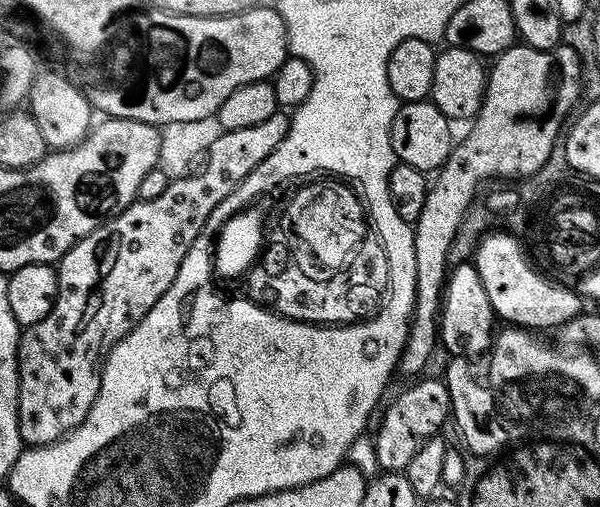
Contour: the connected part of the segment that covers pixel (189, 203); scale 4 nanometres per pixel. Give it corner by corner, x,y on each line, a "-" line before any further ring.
278,111
270,115
266,123
225,129
208,149
208,166
201,173
192,171
188,176
169,180
162,195
133,201
118,216
111,217
90,231
90,235
83,237
69,253
60,258
58,299
50,315
46,315
42,323
27,326
20,335
17,419
25,446
52,445
84,422
100,393
100,373
104,370
104,358
108,352
132,330
137,321
148,314
150,307
154,307
154,303
158,303
166,291
170,291
170,283
174,283
174,275
178,275
178,267
182,267
182,259
186,259
190,243
198,239
206,219
210,219
210,211
214,211
214,207
218,207
218,203
222,203
222,199
226,199
226,195
230,195
230,191
234,191
234,187
238,187
238,183
242,183
250,171
258,168
276,150
278,143
282,143
288,134
288,123
289,118

